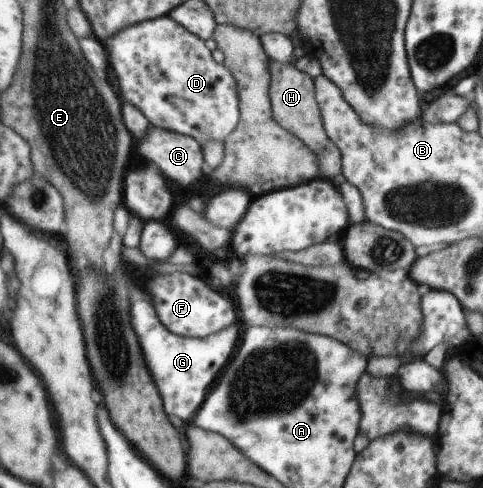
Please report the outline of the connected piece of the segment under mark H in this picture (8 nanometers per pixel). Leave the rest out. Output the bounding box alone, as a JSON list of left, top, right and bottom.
[269,61,341,180]

